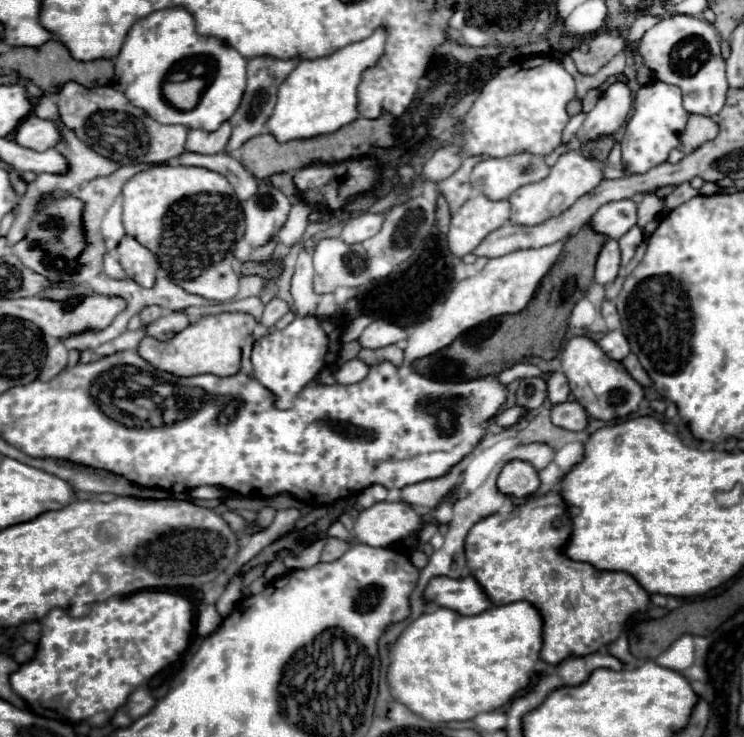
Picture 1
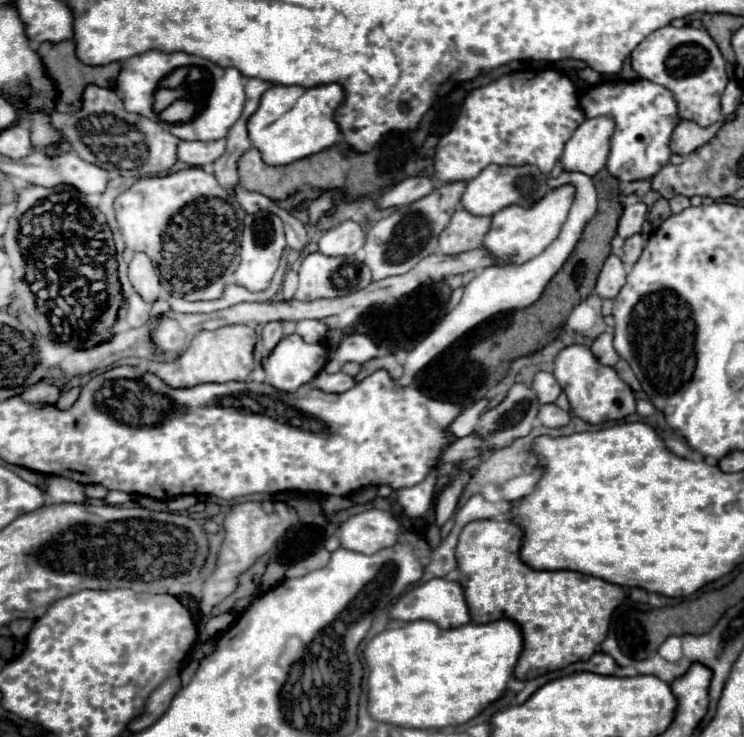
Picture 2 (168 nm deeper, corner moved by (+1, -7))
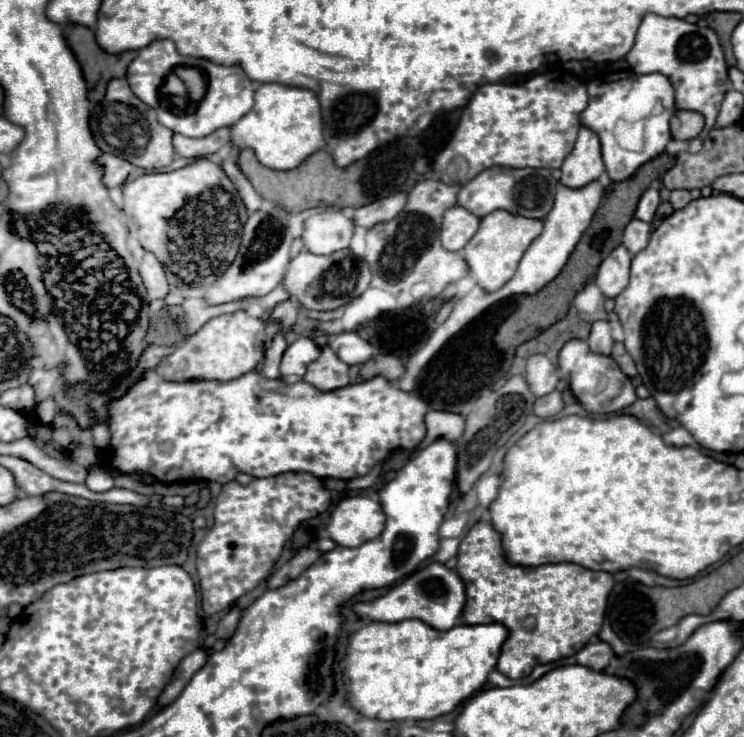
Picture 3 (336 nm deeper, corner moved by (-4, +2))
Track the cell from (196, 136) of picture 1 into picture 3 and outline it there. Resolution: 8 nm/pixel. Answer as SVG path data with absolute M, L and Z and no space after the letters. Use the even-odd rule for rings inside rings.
M219 128L217 132L203 136L203 138L187 138L181 134L173 136L173 146L179 156L185 158L205 158L209 154L215 154L221 146L231 142L231 130L229 128Z

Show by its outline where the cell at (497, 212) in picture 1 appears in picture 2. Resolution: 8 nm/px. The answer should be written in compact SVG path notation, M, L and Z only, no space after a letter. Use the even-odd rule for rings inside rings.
M458 209L448 227L440 233L440 249L446 255L454 255L454 253L464 253L464 251L472 251L476 249L484 235L490 229L490 217L474 217L472 213Z

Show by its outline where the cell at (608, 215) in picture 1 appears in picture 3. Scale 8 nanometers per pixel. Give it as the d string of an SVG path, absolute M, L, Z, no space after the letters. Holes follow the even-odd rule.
M649 186L645 190L645 194L641 196L639 204L637 204L637 210L635 210L635 218L639 220L645 220L645 222L651 222L653 216L655 216L655 210L659 206L661 198L659 198L659 190L655 186Z

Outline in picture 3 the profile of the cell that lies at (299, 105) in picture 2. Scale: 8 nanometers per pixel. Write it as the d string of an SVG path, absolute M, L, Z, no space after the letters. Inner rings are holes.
M261 84L255 92L255 106L231 128L231 138L239 148L253 148L261 164L277 170L291 170L313 152L325 148L319 98L307 88Z

